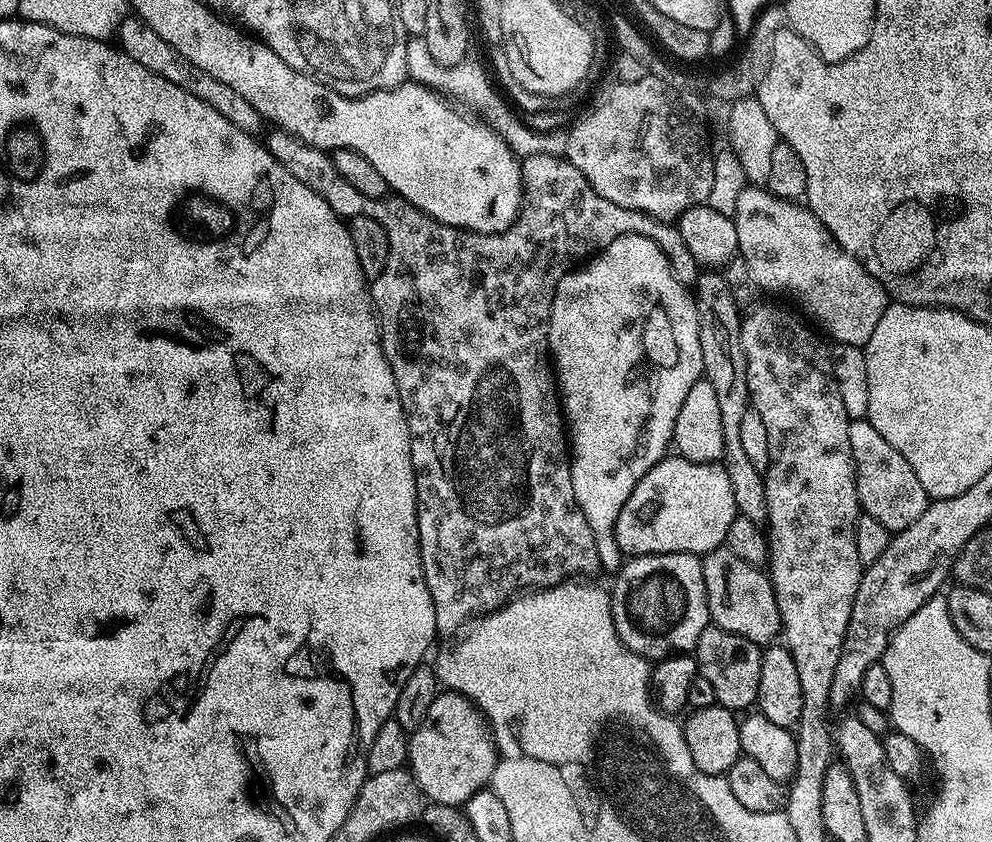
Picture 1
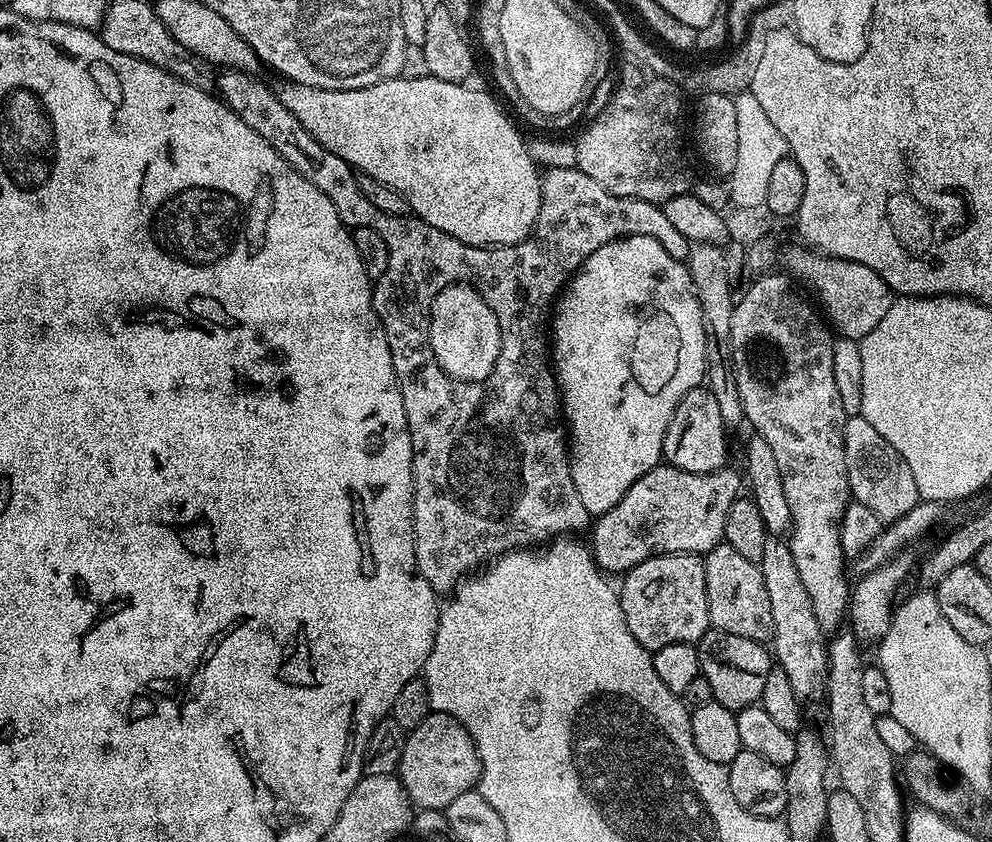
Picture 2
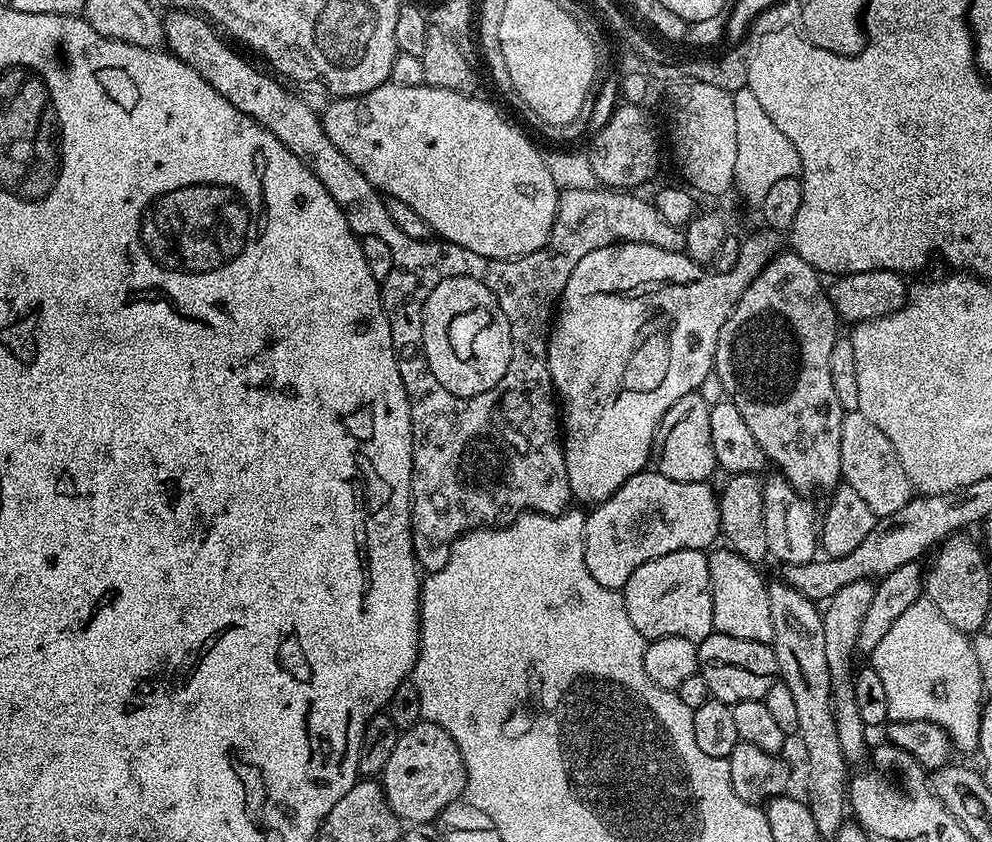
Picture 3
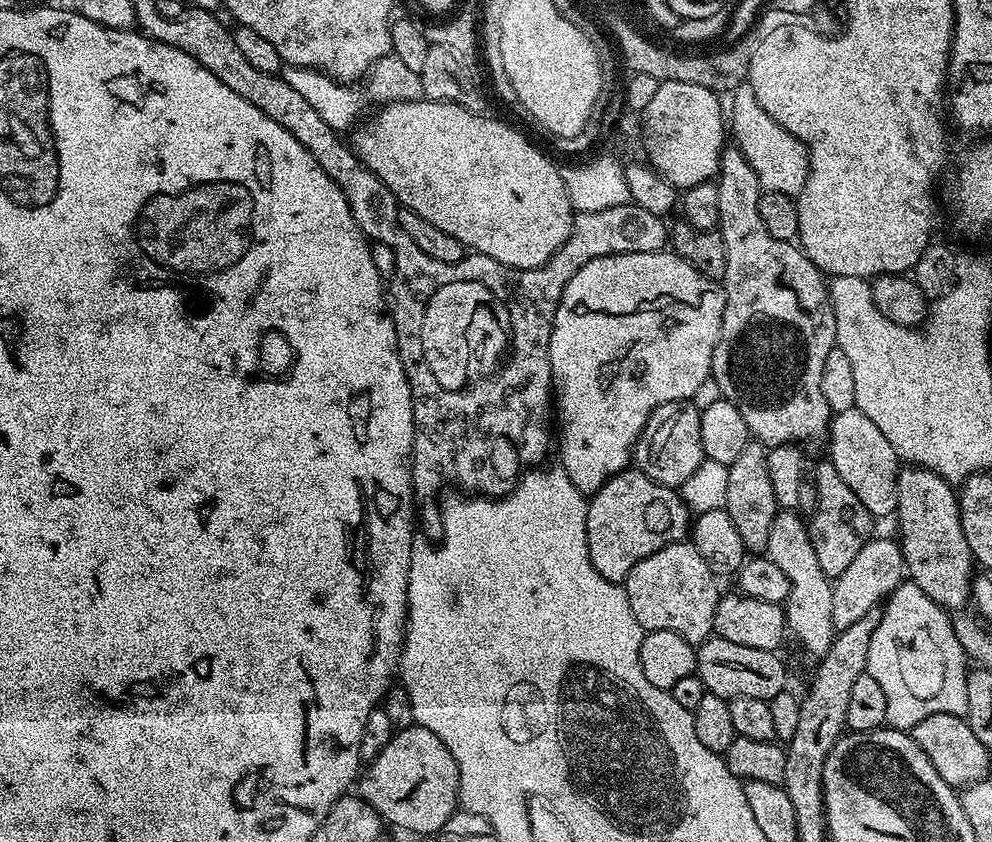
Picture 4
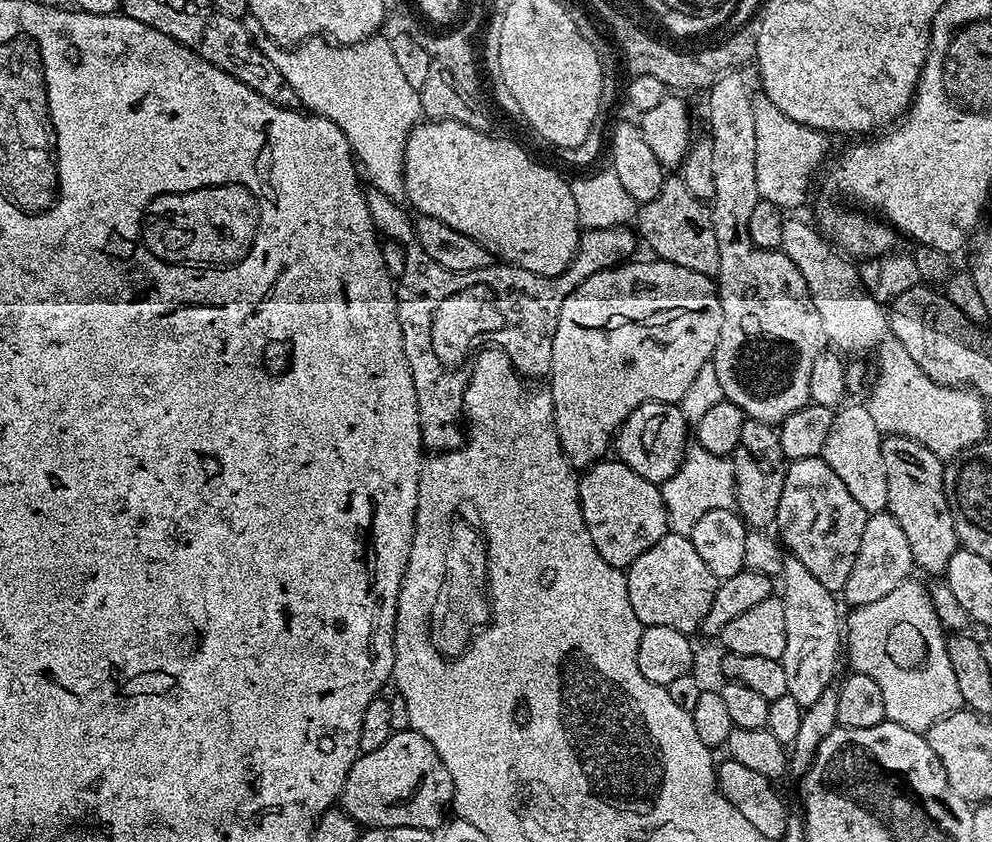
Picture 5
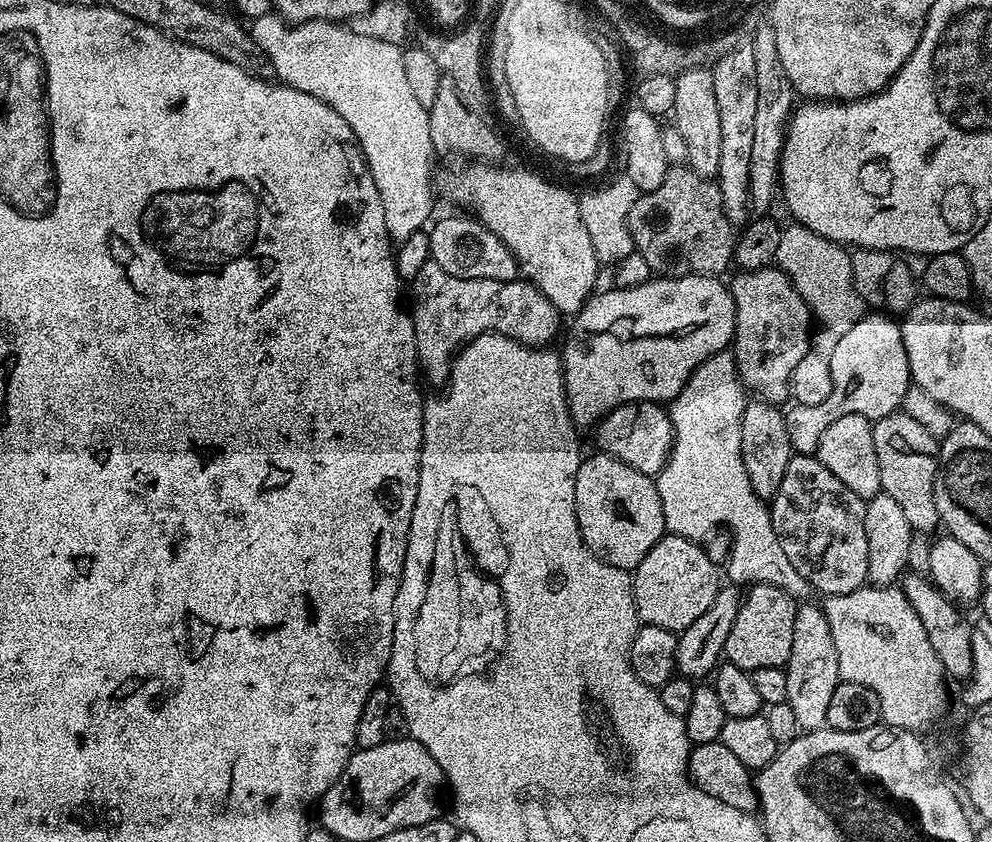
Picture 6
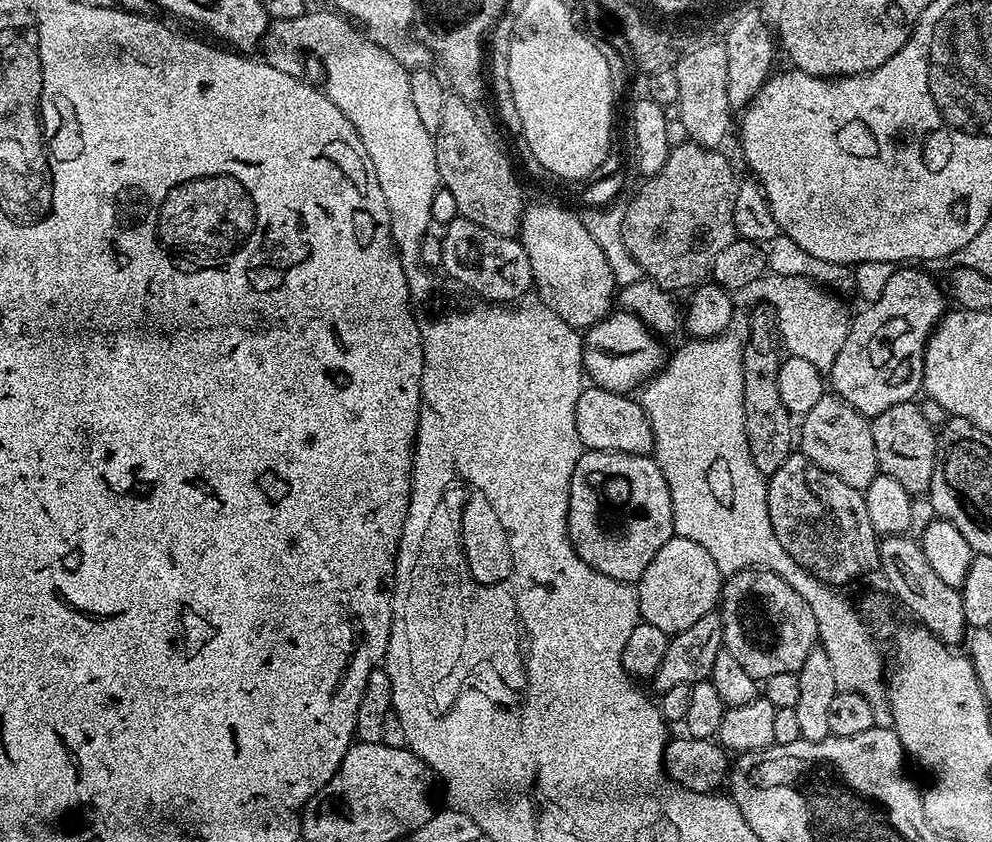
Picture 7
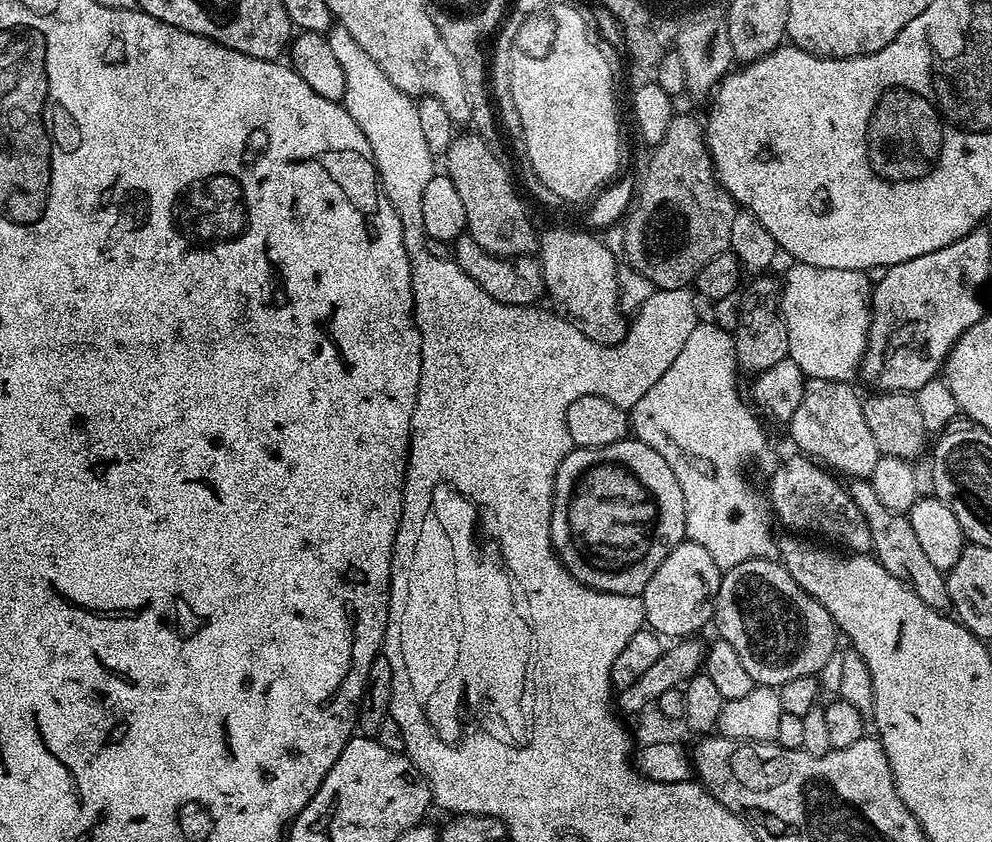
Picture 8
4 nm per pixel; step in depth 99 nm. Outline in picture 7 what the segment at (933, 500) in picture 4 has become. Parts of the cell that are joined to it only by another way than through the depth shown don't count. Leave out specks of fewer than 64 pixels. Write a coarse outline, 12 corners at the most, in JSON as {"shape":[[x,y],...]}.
{"shape":[[919,403],[870,423],[877,469],[927,493],[938,432]]}

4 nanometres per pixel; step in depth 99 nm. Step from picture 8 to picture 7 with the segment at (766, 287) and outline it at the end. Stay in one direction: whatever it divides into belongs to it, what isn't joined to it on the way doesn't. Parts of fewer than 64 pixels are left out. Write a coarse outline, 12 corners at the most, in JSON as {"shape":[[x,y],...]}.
{"shape":[[753,314],[742,350],[750,458],[767,478],[793,455],[778,390],[775,315]]}

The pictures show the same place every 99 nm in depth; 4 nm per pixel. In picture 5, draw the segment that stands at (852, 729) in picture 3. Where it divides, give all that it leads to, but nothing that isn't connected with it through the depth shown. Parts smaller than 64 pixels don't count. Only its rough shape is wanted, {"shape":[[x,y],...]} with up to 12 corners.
{"shape":[[873,512],[842,593],[861,608],[914,572],[910,542]]}

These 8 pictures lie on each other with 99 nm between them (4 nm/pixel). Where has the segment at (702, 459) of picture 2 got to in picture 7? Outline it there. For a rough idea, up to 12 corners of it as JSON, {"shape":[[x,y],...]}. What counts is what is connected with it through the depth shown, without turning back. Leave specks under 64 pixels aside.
{"shape":[[585,387],[577,441],[646,456],[654,434],[639,399]]}

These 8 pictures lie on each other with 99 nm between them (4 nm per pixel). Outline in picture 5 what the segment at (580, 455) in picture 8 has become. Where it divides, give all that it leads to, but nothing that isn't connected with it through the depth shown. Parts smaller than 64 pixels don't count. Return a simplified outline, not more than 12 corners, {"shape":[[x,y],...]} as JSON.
{"shape":[[618,458],[579,477],[590,542],[624,570],[668,535],[657,485]]}

